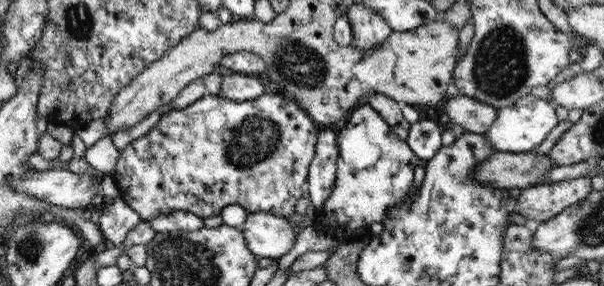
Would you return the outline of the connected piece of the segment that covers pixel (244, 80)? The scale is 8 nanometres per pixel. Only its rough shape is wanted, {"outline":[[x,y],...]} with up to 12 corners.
{"outline":[[224,73],[221,98],[239,102],[269,92],[250,75]]}

